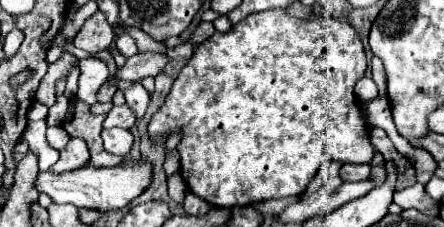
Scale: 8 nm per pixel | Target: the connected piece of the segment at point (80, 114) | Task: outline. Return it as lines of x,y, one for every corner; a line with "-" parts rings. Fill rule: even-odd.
71,99
69,111
61,123
61,127
71,135
71,137
81,137
85,139
89,153
91,153
91,163
97,167
115,167
121,163
119,155
111,155
103,149
101,143
101,125
103,125
105,115
93,115
89,107
81,99

